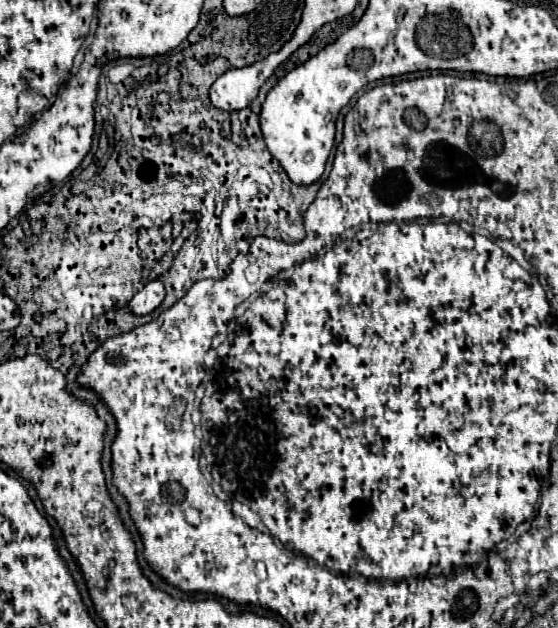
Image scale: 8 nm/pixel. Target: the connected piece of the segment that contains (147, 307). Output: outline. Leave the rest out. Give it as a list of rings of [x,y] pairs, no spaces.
[[[155,279],[155,281],[149,281],[131,299],[129,307],[131,307],[131,311],[135,315],[149,315],[149,313],[153,313],[163,303],[163,299],[165,299],[165,287],[163,287],[163,283],[159,279]]]

